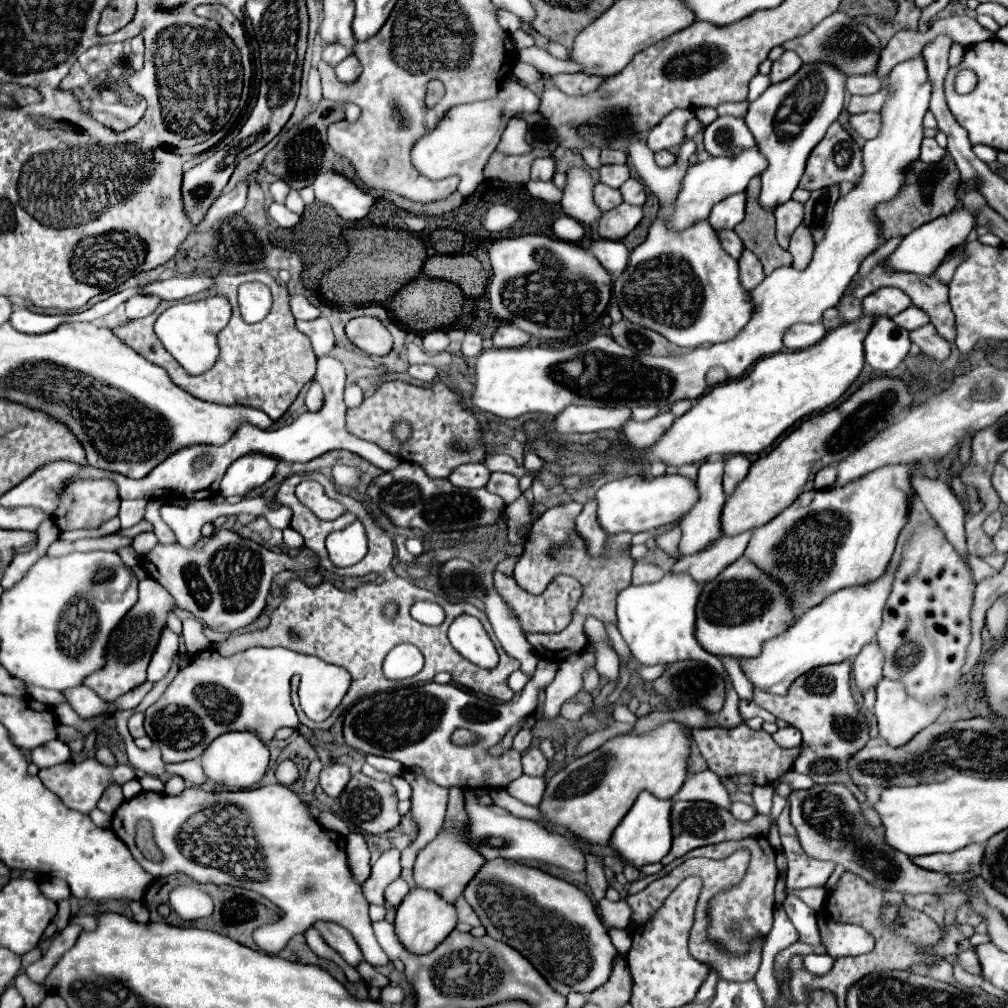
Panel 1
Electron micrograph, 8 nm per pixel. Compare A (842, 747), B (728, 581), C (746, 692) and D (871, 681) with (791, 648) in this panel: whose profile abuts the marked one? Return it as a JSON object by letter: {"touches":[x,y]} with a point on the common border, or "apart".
{"A":{"touches":[798,677]},"B":{"touches":[764,642]},"C":{"touches":[744,674]},"D":{"touches":[861,649]}}

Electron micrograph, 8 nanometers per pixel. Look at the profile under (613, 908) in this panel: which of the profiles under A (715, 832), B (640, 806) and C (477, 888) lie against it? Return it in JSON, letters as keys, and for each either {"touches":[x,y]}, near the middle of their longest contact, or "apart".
{"A":"apart","B":"apart","C":{"touches":[601,917]}}

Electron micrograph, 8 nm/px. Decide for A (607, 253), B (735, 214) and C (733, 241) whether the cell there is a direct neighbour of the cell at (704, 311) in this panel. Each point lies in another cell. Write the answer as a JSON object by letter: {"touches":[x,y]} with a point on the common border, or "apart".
{"A":{"touches":[626,265]},"B":{"touches":[711,225]},"C":{"touches":[724,248]}}

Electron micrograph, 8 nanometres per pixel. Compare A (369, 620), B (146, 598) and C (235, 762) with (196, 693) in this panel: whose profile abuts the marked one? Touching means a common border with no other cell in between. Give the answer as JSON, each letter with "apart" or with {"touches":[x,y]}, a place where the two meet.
{"A":{"touches":[324,661]},"B":"apart","C":{"touches":[233,731]}}

